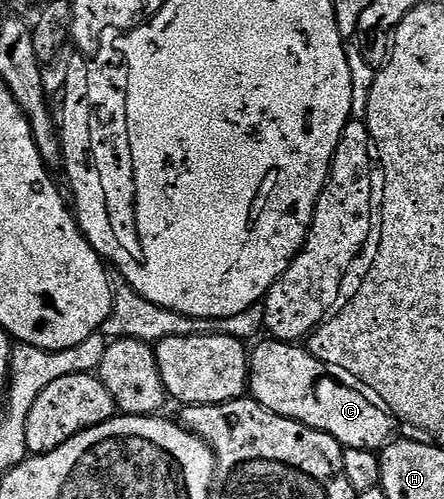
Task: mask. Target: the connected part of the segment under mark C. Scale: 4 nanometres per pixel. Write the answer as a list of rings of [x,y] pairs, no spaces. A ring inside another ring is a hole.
[[[265,338],[257,349],[252,349],[247,392],[267,410],[331,434],[344,449],[377,452],[395,436],[393,413],[371,389],[351,374],[319,362],[319,358],[293,342]]]

